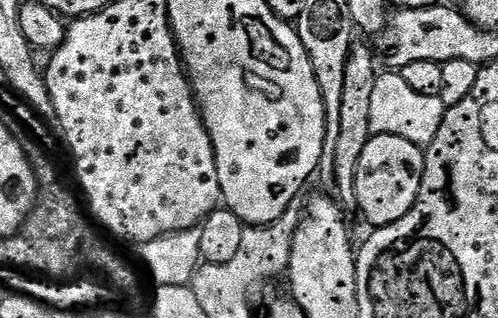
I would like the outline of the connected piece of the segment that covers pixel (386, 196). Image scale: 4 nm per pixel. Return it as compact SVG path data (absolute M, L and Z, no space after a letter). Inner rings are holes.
M373 135L362 153L362 161L358 161L358 177L356 178L356 207L364 214L364 219L372 223L373 228L385 227L410 213L414 201L420 192L420 179L424 176L425 148L406 141L406 137L393 135Z

